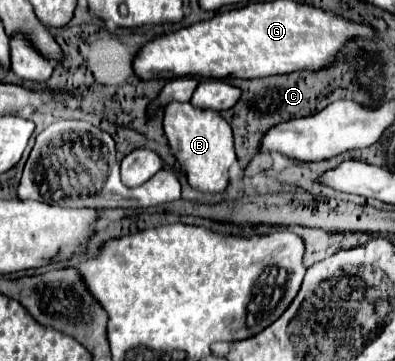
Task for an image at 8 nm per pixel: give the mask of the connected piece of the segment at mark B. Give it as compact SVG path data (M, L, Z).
M169 103L165 109L163 127L189 185L199 193L223 193L231 181L229 167L237 161L229 123L211 109L195 109L191 103Z

